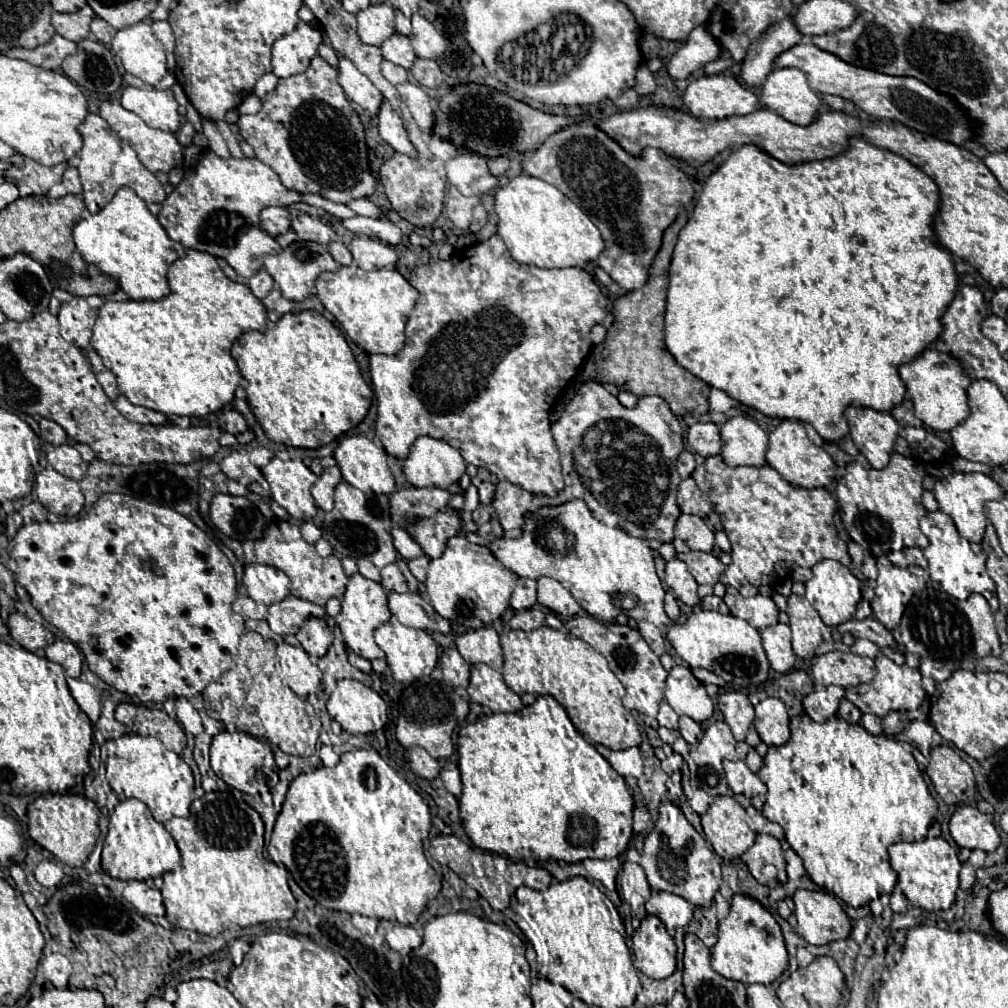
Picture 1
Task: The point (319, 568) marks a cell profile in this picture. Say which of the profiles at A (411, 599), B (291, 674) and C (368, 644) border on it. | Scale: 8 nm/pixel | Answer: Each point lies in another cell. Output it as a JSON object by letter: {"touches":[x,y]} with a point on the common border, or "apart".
{"A":"apart","B":"apart","C":{"touches":[345,588]}}

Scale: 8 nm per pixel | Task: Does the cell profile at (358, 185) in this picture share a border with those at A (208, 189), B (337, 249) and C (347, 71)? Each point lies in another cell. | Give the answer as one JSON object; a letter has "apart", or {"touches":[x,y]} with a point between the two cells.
{"A":{"touches":[292,188]},"B":"apart","C":{"touches":[342,86]}}

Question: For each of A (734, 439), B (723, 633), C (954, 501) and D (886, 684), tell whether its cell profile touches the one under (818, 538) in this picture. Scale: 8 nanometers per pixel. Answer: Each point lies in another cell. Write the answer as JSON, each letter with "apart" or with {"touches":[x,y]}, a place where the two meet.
{"A":{"touches":[739,465]},"B":"apart","C":"apart","D":"apart"}

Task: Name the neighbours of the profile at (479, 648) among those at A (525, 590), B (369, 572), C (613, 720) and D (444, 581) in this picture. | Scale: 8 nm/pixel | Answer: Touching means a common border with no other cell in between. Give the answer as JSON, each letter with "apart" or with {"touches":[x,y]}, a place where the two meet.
{"A":"apart","B":"apart","C":{"touches":[502,652]},"D":{"touches":[477,627]}}

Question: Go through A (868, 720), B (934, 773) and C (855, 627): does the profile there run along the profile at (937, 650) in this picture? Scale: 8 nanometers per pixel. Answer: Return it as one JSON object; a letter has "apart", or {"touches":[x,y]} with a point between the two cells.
{"A":"apart","B":"apart","C":{"touches":[896,642]}}

